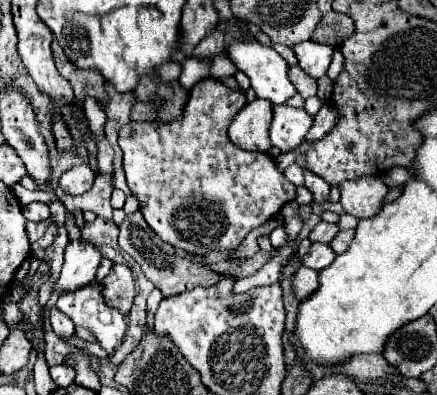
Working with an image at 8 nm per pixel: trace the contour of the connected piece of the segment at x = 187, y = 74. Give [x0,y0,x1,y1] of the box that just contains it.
[179,57,211,91]

